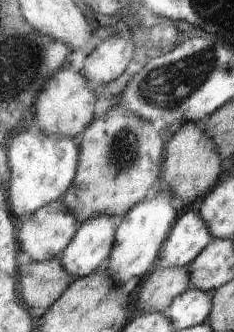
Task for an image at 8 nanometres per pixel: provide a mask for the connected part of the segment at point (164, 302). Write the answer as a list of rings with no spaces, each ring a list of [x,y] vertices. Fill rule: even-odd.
[[[161,265],[138,290],[136,304],[143,312],[167,313],[172,302],[190,287],[188,267]]]

